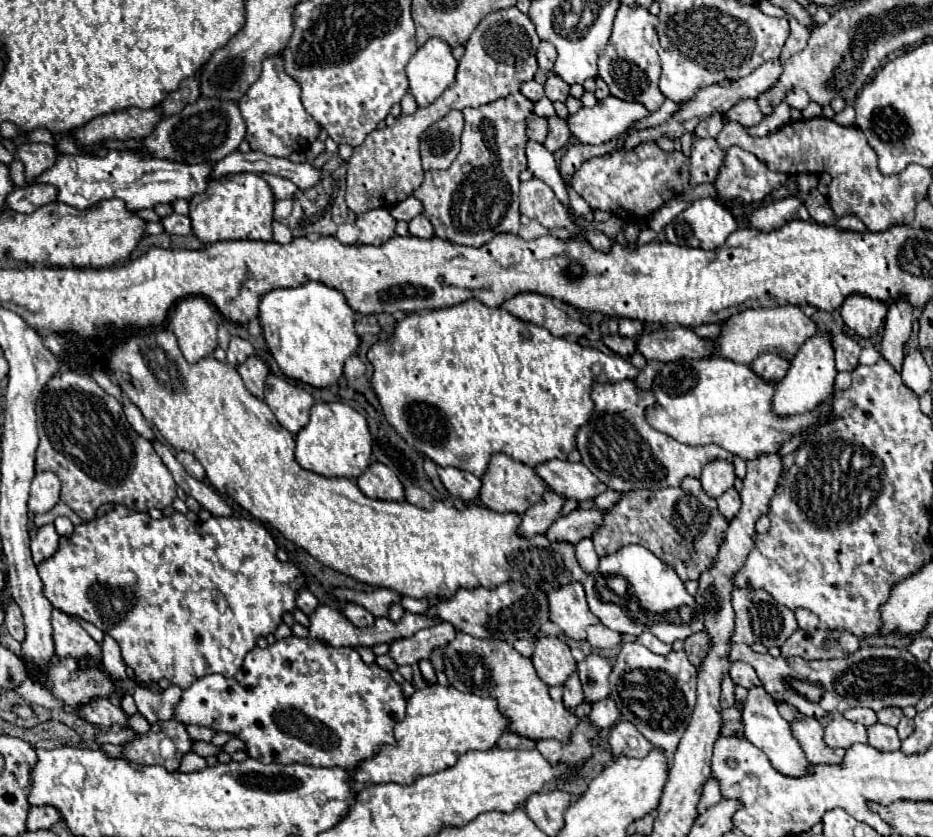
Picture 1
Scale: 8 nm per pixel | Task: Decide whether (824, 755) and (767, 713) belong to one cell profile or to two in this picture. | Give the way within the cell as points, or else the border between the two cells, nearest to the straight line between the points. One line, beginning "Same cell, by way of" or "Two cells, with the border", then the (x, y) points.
Two cells, with the border (790, 721), (793, 734), (795, 735), (795, 738), (800, 742), (801, 748), (803, 748), (804, 750), (804, 755), (812, 762), (812, 765)

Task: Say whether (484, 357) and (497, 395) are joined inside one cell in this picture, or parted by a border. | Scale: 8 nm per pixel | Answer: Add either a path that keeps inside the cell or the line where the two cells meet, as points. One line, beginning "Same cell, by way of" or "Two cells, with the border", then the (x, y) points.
Same cell, by way of (492, 375)

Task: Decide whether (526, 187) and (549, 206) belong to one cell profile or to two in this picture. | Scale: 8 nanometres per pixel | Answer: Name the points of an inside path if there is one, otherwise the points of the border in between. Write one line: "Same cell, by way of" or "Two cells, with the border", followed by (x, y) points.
Same cell, by way of (538, 201)

